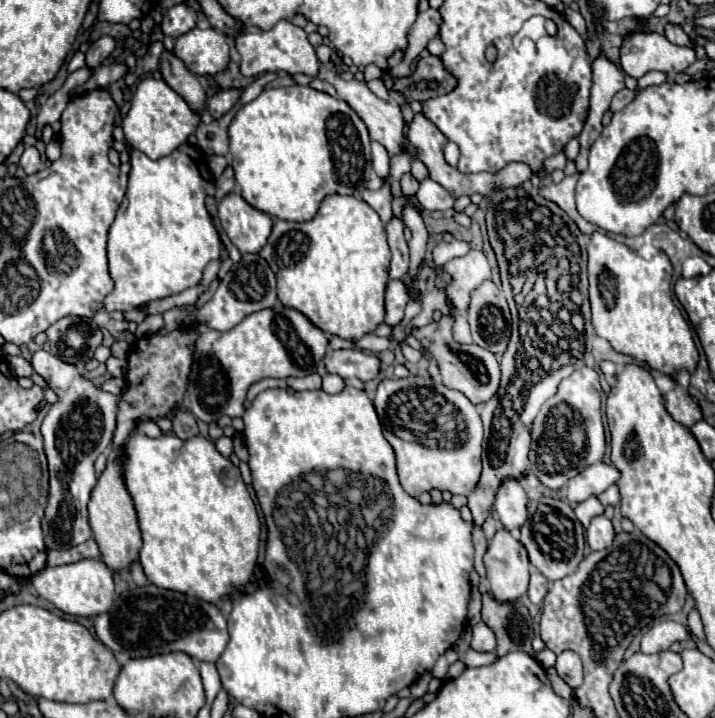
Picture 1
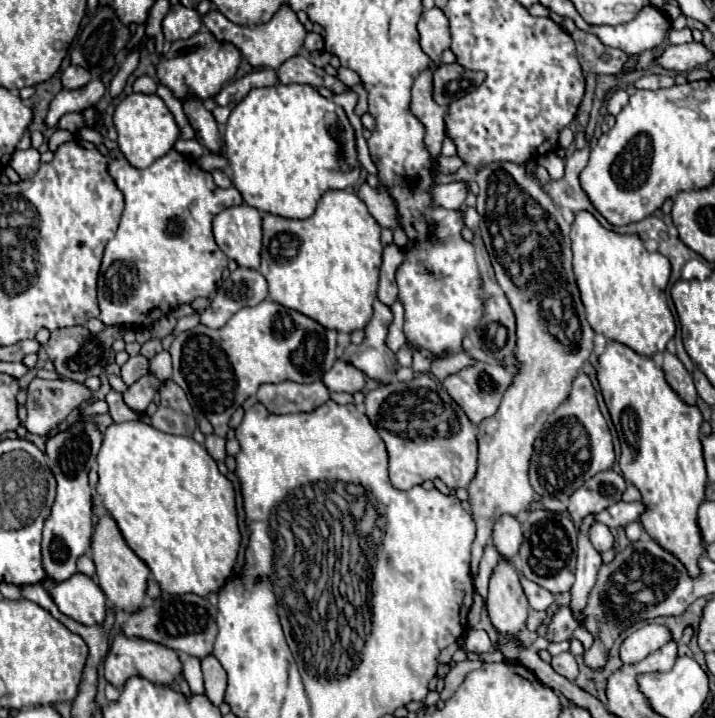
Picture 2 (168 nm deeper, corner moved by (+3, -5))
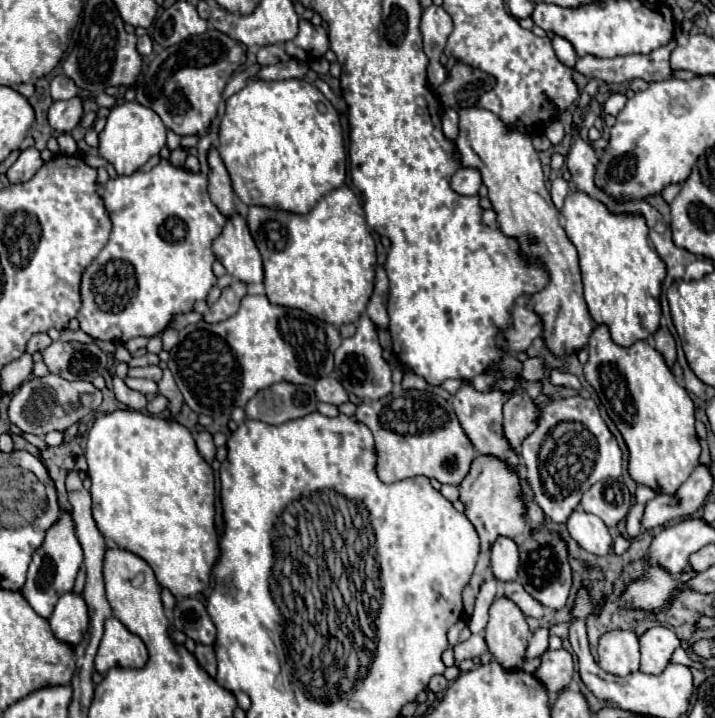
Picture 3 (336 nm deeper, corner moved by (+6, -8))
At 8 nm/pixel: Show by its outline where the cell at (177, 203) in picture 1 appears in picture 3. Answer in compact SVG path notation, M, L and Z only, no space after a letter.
M161 160L151 172L139 170L131 176L107 180L103 186L103 200L111 216L113 230L109 242L91 262L81 282L83 306L77 314L81 330L95 338L113 342L127 342L135 336L153 336L167 328L175 314L191 312L197 300L207 298L209 290L217 284L217 276L213 274L215 256L211 252L211 242L227 222L227 216L223 216L213 204L207 186L207 174L177 168L169 160Z

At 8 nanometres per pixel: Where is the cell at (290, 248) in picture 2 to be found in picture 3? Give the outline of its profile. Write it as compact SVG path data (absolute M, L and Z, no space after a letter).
M347 186L327 192L311 212L291 214L249 206L247 222L263 256L265 290L271 304L297 308L333 324L357 324L373 292L377 252L363 206Z

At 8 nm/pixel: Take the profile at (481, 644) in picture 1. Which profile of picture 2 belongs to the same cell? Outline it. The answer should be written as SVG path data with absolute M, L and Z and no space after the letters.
M472 629L472 631L468 633L468 637L466 637L464 647L466 647L468 651L480 655L480 653L490 651L490 649L492 649L492 643L490 643L490 637L486 635L486 631L476 631L476 629Z

